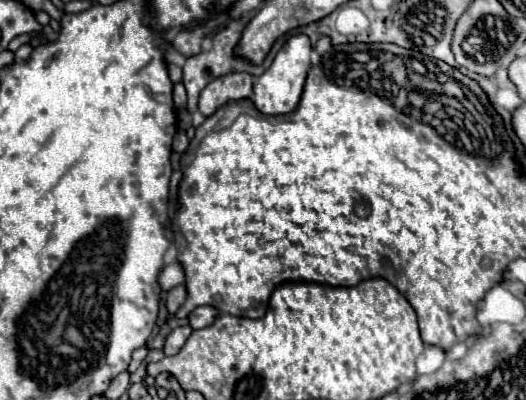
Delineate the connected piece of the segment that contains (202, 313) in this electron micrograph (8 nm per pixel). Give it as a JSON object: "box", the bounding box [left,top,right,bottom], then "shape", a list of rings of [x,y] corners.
{"box":[188,306,218,328],"shape":[[[198,306],[194,308],[190,314],[188,314],[188,324],[192,328],[206,328],[214,322],[218,310],[216,308],[210,308],[210,306]]]}

